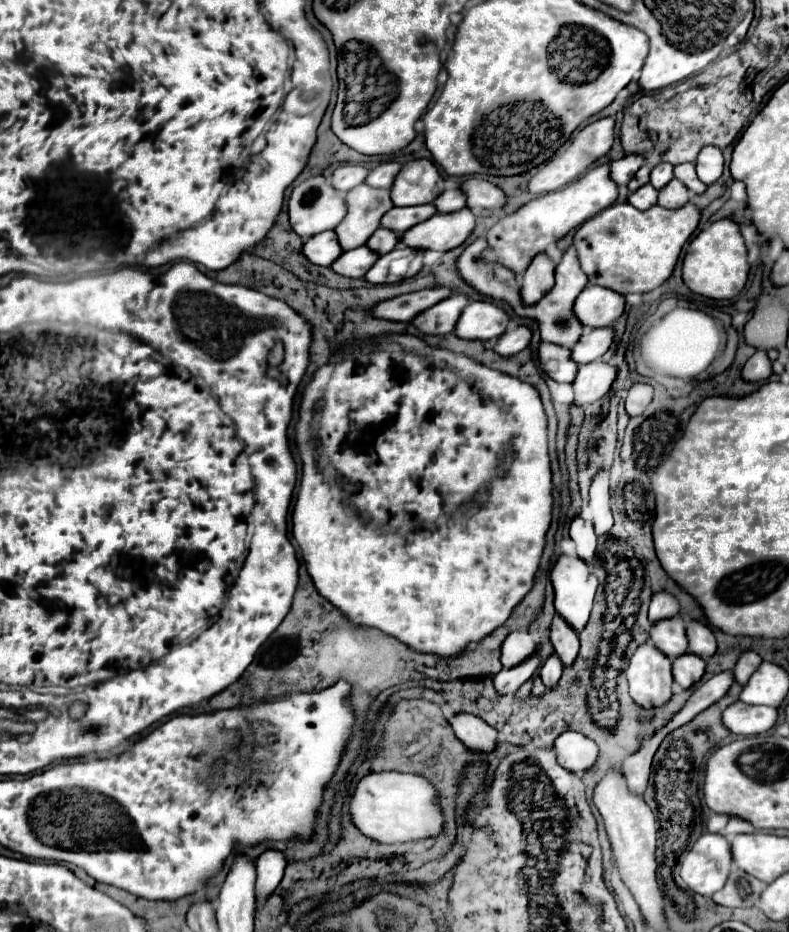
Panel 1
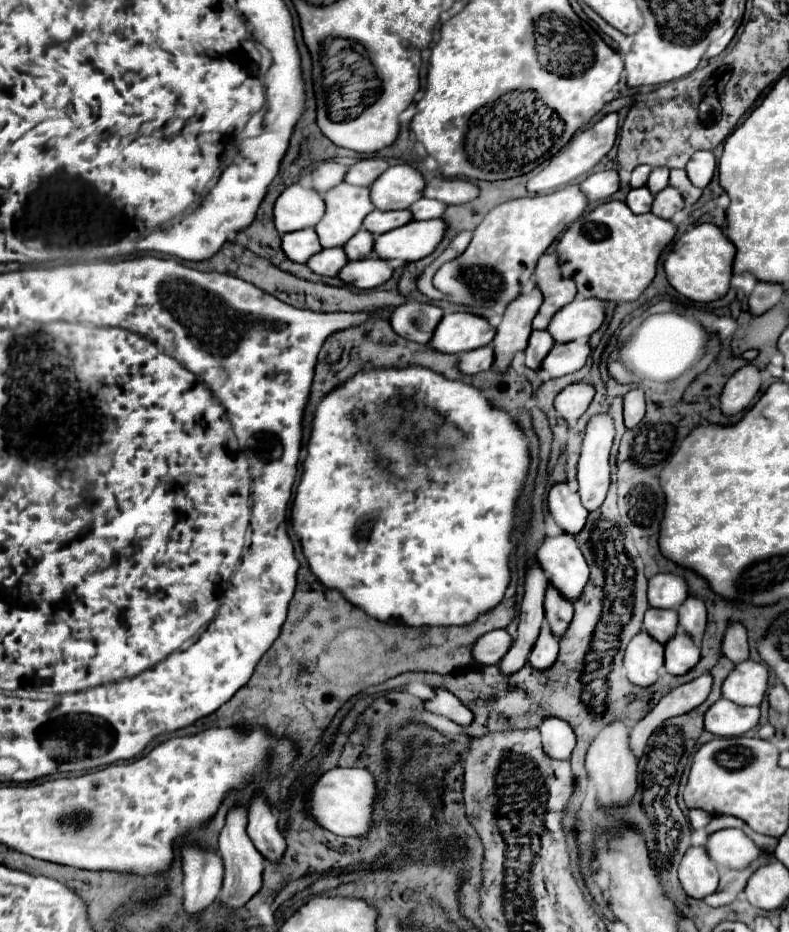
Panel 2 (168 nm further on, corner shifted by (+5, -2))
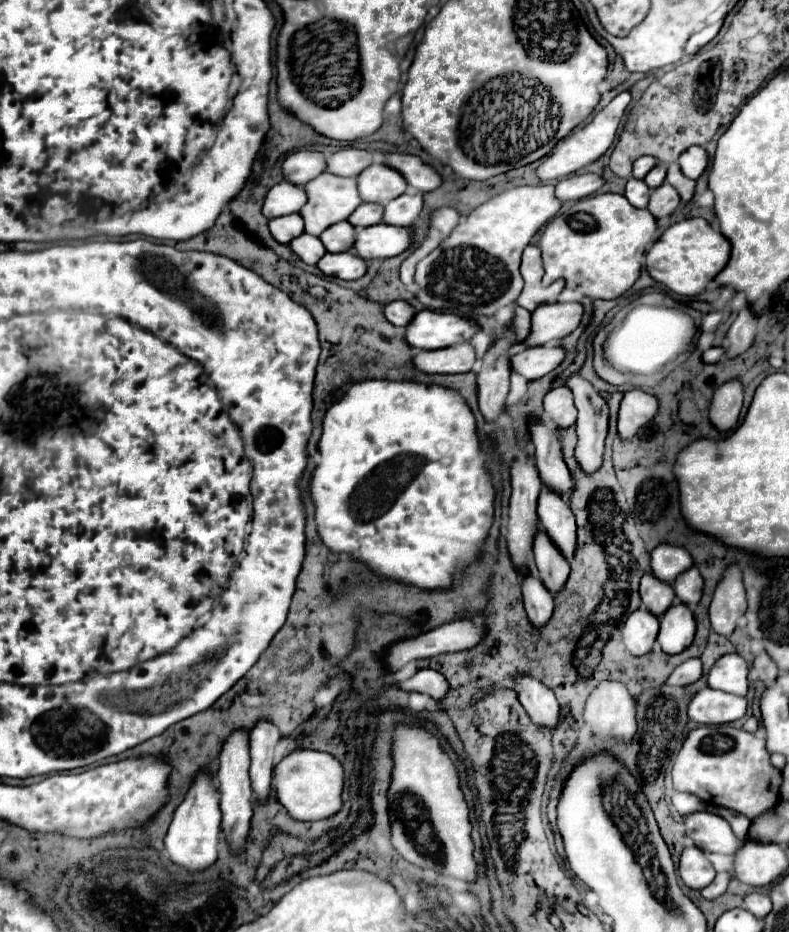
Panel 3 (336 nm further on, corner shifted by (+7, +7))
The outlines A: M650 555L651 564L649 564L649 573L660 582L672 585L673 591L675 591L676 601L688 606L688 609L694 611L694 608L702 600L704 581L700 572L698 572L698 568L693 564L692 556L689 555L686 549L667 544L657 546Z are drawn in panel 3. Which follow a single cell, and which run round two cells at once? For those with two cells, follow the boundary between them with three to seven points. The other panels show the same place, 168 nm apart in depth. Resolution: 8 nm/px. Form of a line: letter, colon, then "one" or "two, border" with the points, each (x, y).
A: two, border (694, 565), (682, 572), (672, 582), (672, 585)

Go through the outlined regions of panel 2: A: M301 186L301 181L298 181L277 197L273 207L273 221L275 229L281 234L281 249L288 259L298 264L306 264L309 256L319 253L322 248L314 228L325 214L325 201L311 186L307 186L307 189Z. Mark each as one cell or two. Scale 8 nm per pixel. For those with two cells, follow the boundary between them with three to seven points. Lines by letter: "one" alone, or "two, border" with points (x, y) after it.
A: two, border (313, 228), (304, 227), (281, 234)

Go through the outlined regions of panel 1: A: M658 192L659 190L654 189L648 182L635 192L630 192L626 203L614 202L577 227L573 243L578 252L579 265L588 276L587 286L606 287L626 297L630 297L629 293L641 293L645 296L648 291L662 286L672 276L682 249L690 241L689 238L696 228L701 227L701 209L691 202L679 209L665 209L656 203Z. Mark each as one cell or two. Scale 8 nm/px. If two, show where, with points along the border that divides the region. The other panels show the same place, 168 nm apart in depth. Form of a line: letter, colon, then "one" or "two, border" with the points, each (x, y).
A: two, border (627, 202), (641, 210), (649, 209), (654, 204), (656, 205)

